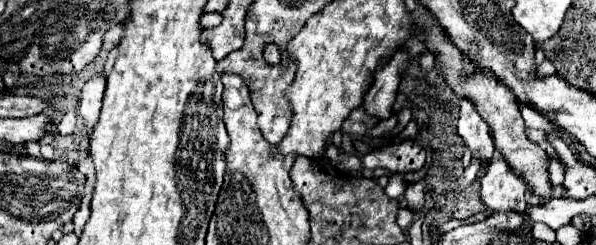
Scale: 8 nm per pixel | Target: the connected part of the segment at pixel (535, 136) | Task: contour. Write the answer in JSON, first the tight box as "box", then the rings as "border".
{"box":[526,127,560,162],"border":[[[526,127],[526,135],[532,142],[538,144],[547,153],[547,155],[550,158],[555,157],[556,160],[558,160],[558,162],[560,162],[560,156],[557,154],[555,149],[554,149],[554,151],[552,151],[553,148],[547,142],[546,134],[544,131]]]}

